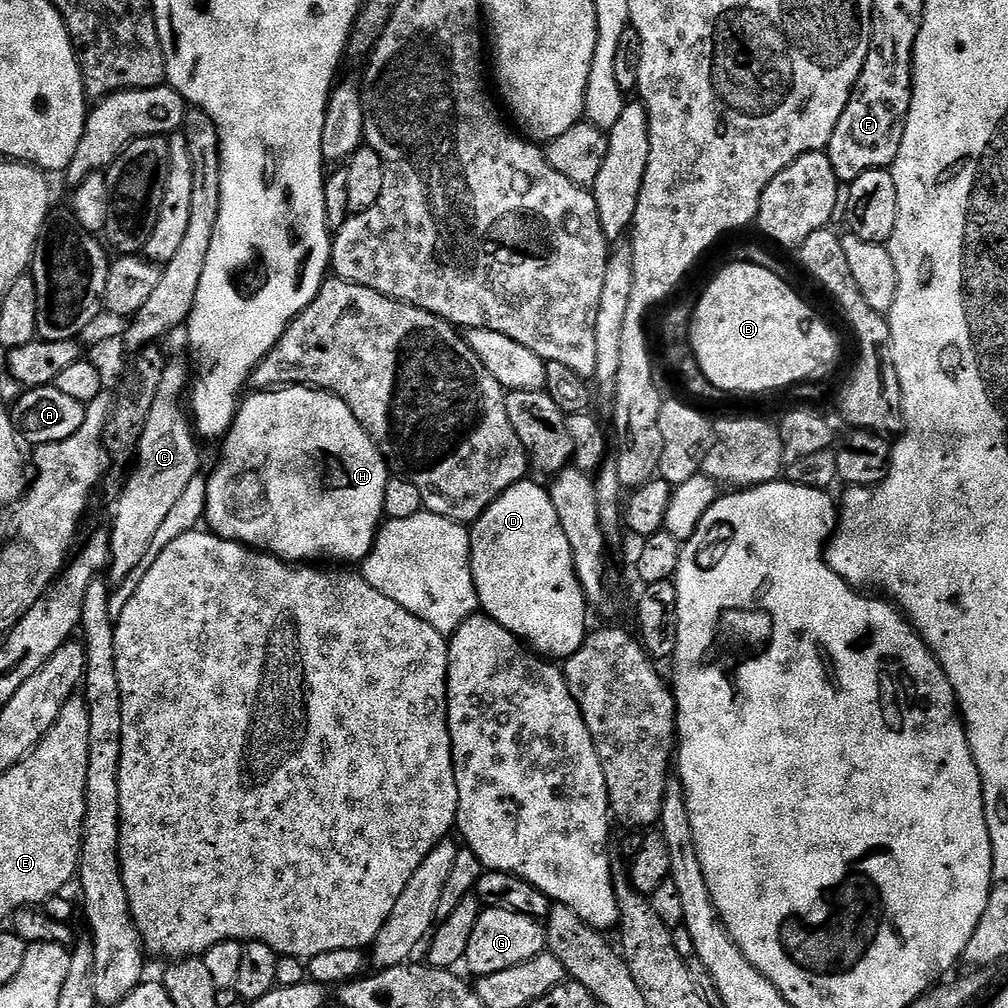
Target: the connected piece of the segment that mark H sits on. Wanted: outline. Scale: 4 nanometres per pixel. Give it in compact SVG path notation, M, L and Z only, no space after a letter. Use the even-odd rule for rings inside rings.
M301 382L291 386L277 386L271 390L256 390L251 393L252 397L249 395L243 401L236 415L235 424L229 428L227 436L223 437L224 457L221 458L216 473L211 473L208 482L207 527L219 532L219 535L241 542L251 542L253 545L263 546L269 553L296 560L310 556L333 556L336 560L367 561L371 557L372 549L376 546L376 533L380 531L382 521L386 516L390 487L388 464L384 461L379 446L372 441L371 434L360 425L360 420L352 413L351 406L343 400L345 399L343 395L332 390L325 390L323 387L320 387L321 389L308 387L312 386Z

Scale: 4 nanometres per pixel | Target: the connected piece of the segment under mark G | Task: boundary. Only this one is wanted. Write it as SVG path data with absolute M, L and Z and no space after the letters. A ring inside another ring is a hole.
M488 906L481 911L463 959L463 963L468 964L474 975L484 978L491 977L492 973L502 968L518 966L549 947L550 932L545 921L543 924L542 921L535 920L530 913L519 912L516 908L496 907L500 906Z

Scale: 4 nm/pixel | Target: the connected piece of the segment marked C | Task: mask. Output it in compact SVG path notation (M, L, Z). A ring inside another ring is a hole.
M176 362L169 363L168 367L164 369L164 374L162 376L162 382L158 386L158 394L154 398L154 406L150 410L150 418L146 422L146 426L144 427L144 433L142 434L142 438L140 439L140 447L138 449L138 463L131 469L130 475L127 477L124 491L120 494L120 499L115 501L114 508L116 508L116 536L114 532L114 544L117 549L120 548L125 552L128 556L133 556L133 558L141 557L144 552L147 550L147 547L150 546L150 542L155 541L155 536L158 534L158 530L161 529L162 522L165 521L167 517L169 517L170 510L173 509L175 505L178 503L178 498L182 497L182 494L186 491L186 486L189 486L191 480L195 478L196 474L201 471L202 466L200 466L200 448L196 445L196 436L197 433L194 431L192 433L192 428L188 425L188 420L184 417L184 408L180 405L180 395L187 393L190 388L190 376L188 380L188 368L184 364L176 364Z

